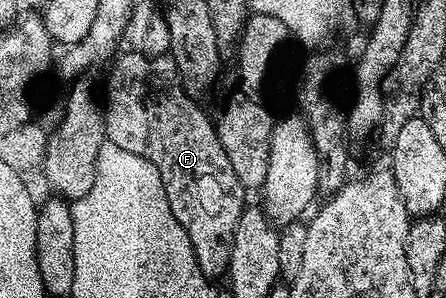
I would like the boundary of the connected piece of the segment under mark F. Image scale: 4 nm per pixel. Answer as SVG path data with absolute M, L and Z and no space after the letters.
M142 53L117 55L112 66L112 73L108 76L108 97L102 100L107 143L130 150L130 154L138 154L156 167L164 183L166 202L182 230L186 230L202 274L209 278L223 277L228 271L230 250L234 246L234 230L238 230L238 218L242 218L246 207L246 189L239 184L226 151L219 144L215 123L208 121L207 114L192 101L195 99L189 93L175 83L172 85L164 77L163 70Z

